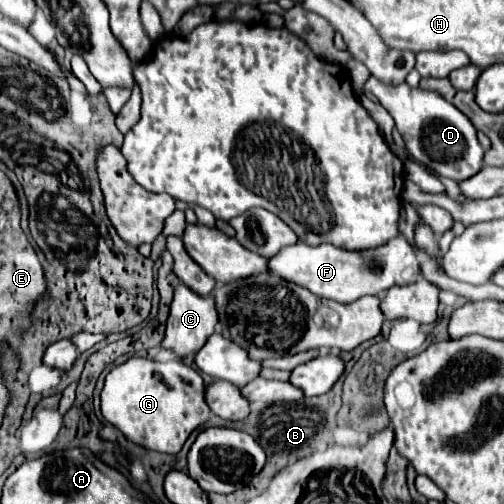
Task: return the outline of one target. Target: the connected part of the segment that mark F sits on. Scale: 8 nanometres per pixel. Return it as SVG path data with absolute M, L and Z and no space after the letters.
M404 236L392 238L386 246L362 252L348 252L332 244L308 246L304 242L296 242L272 256L268 268L288 282L294 282L316 296L336 302L354 302L366 294L378 296L396 284L404 286L420 278L420 262L416 250L412 248L412 244L408 244L408 240L404 240Z

